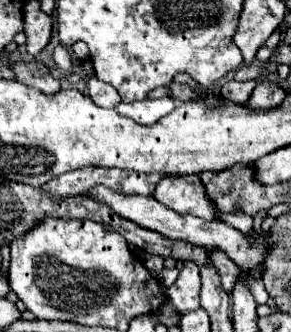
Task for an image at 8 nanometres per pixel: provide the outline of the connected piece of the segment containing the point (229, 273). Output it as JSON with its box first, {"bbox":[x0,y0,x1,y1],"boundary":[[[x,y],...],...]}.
{"bbox":[204,247,240,293],"boundary":[[[204,247],[204,249],[208,253],[208,259],[212,261],[212,265],[218,269],[218,273],[222,277],[222,287],[230,293],[236,277],[240,275],[240,269],[234,265],[234,261],[224,251],[218,251],[218,247]]]}

